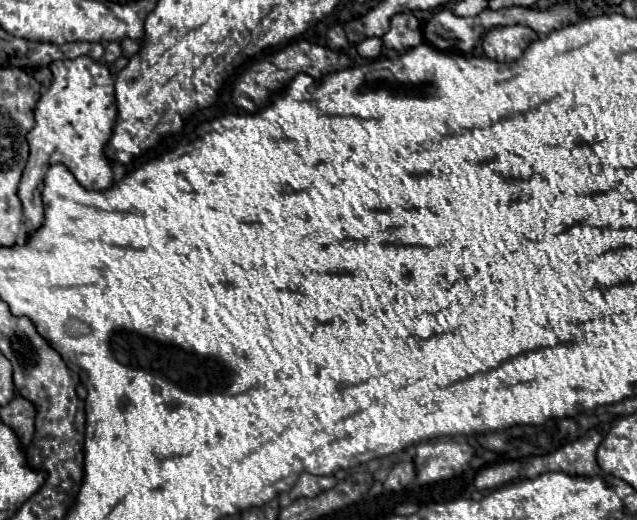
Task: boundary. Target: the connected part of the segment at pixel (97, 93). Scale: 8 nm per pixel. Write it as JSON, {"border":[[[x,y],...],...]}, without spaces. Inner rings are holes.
{"border":[[[78,56],[74,60],[58,60],[50,64],[52,82],[34,108],[34,128],[28,132],[30,156],[24,168],[24,176],[18,188],[18,196],[24,206],[28,232],[36,230],[44,220],[42,210],[42,178],[48,166],[62,162],[76,176],[76,180],[88,190],[106,190],[112,184],[112,162],[106,156],[106,146],[112,138],[116,124],[116,98],[114,78],[106,64],[92,60],[90,56]]]}

